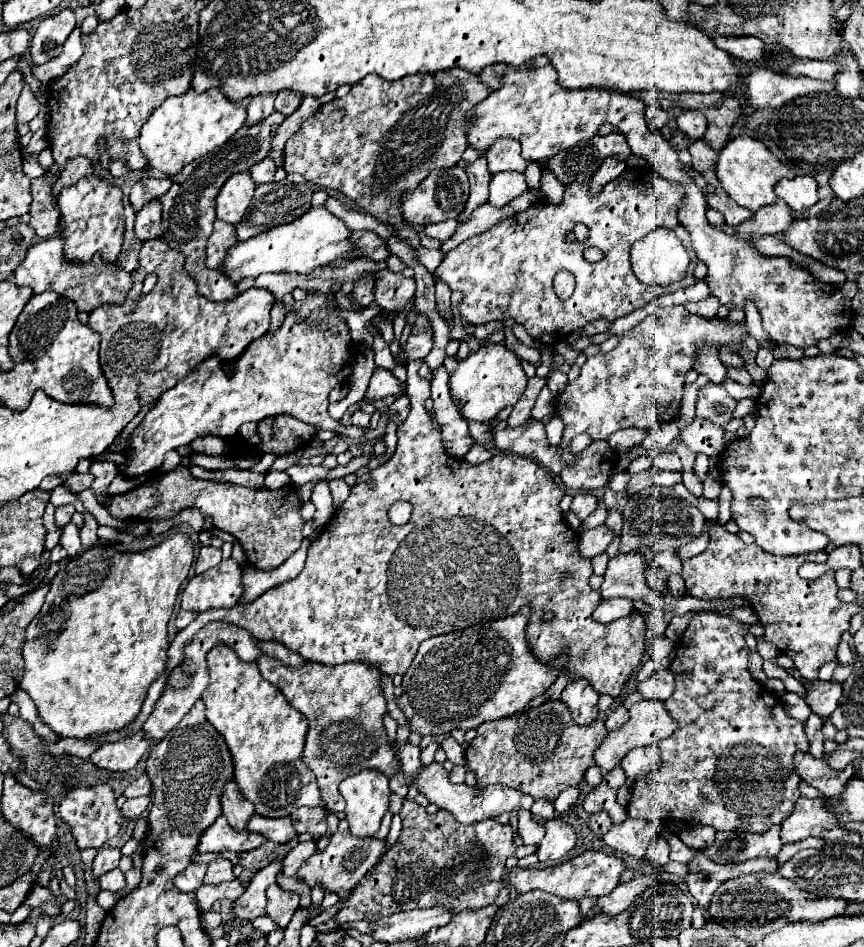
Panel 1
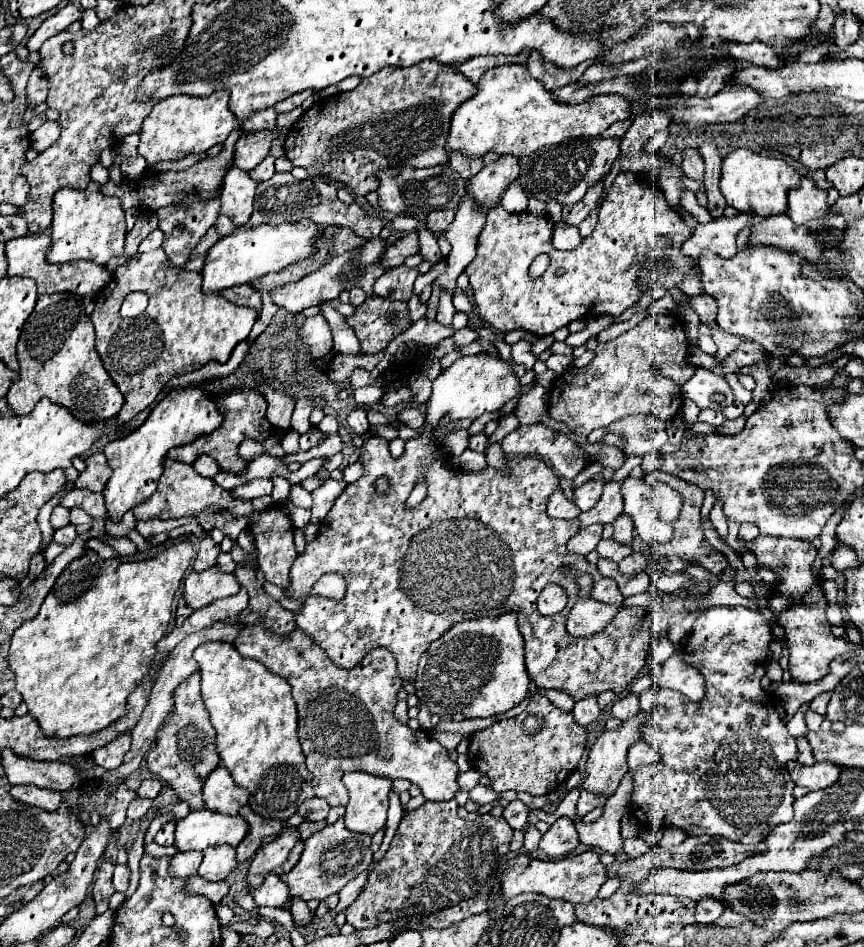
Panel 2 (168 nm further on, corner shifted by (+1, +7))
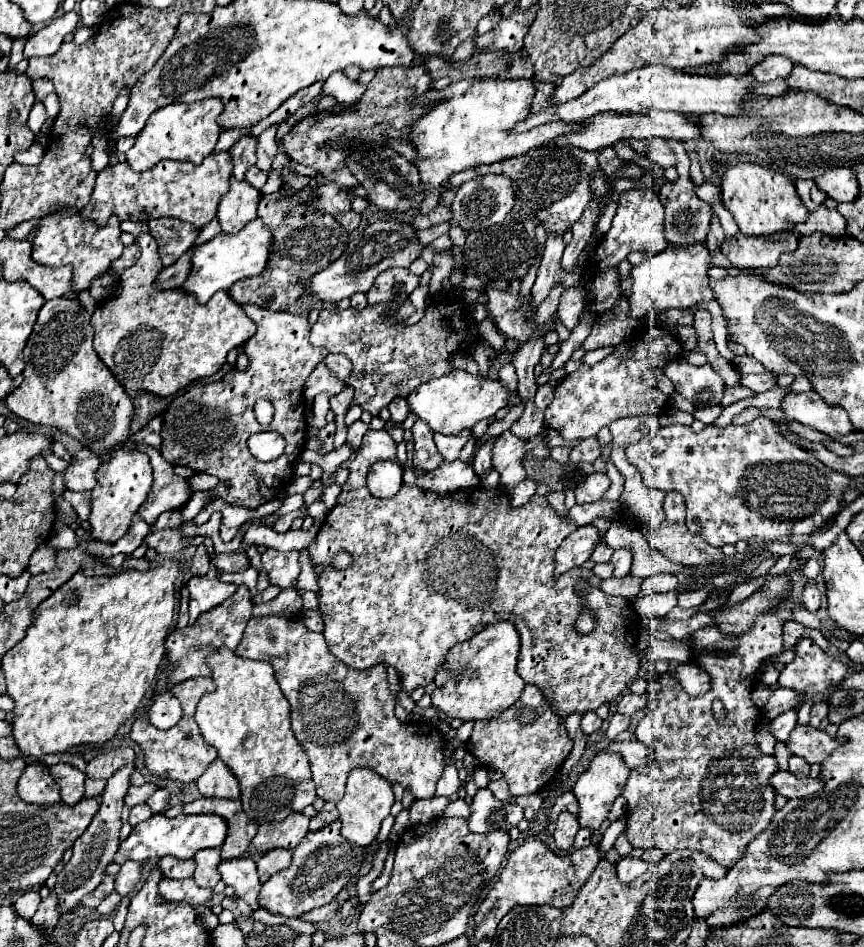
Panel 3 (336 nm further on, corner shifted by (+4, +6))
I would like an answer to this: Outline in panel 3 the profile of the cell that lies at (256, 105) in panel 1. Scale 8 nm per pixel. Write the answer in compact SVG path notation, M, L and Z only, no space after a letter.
M270 126L266 128L260 136L258 136L258 150L256 150L256 156L258 156L258 162L256 166L270 174L272 170L272 160L274 156L278 154L278 144L276 144L276 126Z

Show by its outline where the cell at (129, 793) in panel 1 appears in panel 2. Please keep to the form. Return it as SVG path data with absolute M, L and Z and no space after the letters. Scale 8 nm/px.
M147 779L147 781L141 781L141 787L137 789L137 795L139 797L149 797L149 799L155 799L157 793L161 791L161 781L157 779Z

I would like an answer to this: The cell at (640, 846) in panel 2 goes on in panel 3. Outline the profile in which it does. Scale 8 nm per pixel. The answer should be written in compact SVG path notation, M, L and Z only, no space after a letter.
M622 858L618 864L618 878L622 884L630 884L632 880L640 878L650 870L650 864L642 858Z

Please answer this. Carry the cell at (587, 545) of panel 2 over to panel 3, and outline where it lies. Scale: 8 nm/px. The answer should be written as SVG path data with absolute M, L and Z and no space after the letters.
M592 524L576 528L576 532L572 532L556 550L556 556L554 556L556 572L554 574L560 576L576 566L582 566L590 558L598 542L600 542L600 532Z

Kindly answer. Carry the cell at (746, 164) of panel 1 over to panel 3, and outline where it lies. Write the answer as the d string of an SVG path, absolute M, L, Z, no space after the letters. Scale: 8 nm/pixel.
M740 162L732 166L722 180L722 200L726 210L734 216L740 232L746 236L792 232L798 222L808 220L808 210L798 198L794 182L786 174L768 170L760 164Z

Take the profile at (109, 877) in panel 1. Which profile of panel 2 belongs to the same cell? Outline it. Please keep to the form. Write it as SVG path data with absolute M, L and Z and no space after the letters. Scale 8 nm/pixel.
M115 865L113 873L113 885L119 893L125 893L129 887L129 867L127 865Z

